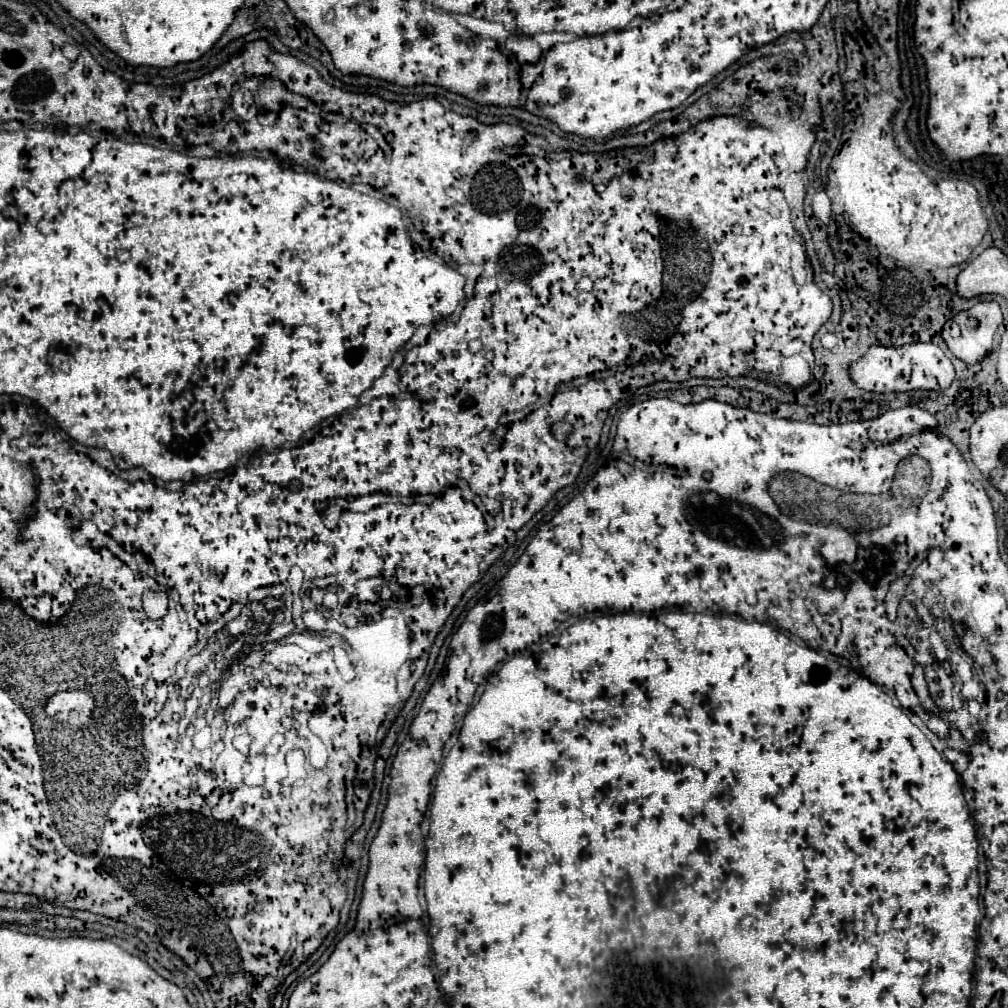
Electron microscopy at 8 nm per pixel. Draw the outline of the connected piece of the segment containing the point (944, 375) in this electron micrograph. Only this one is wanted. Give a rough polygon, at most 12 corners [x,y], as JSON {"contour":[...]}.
{"contour":[[934,343],[874,345],[850,367],[866,391],[944,391],[954,367]]}

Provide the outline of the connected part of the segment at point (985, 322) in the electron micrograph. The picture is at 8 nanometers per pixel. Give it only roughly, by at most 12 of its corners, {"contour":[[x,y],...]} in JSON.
{"contour":[[996,301],[946,321],[942,337],[964,363],[992,353],[1002,323]]}

